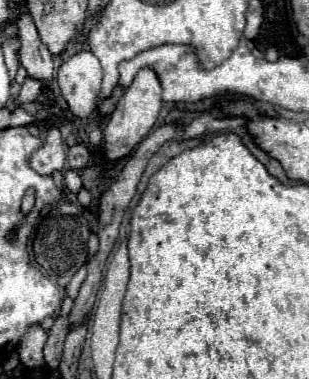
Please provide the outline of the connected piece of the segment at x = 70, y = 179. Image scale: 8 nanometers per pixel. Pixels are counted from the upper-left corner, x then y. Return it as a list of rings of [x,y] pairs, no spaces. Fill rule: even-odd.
[[[67,171],[65,173],[65,185],[67,185],[67,189],[71,193],[79,193],[81,187],[83,187],[83,181],[81,181],[81,177],[75,171]]]

